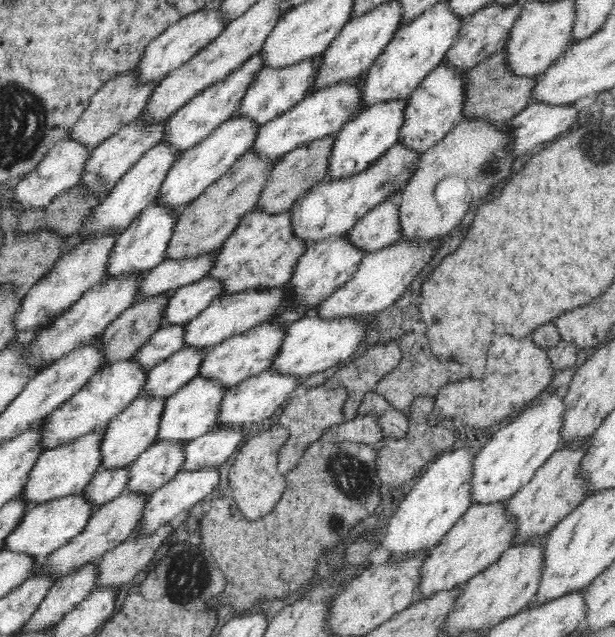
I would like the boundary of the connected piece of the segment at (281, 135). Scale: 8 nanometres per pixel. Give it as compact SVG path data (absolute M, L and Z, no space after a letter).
M364 76L345 81L336 86L328 86L318 93L304 97L296 106L284 111L279 117L269 120L257 128L256 140L251 153L263 160L277 161L282 155L300 148L305 143L321 140L336 134L344 123L351 121L362 112L359 100L359 84Z

